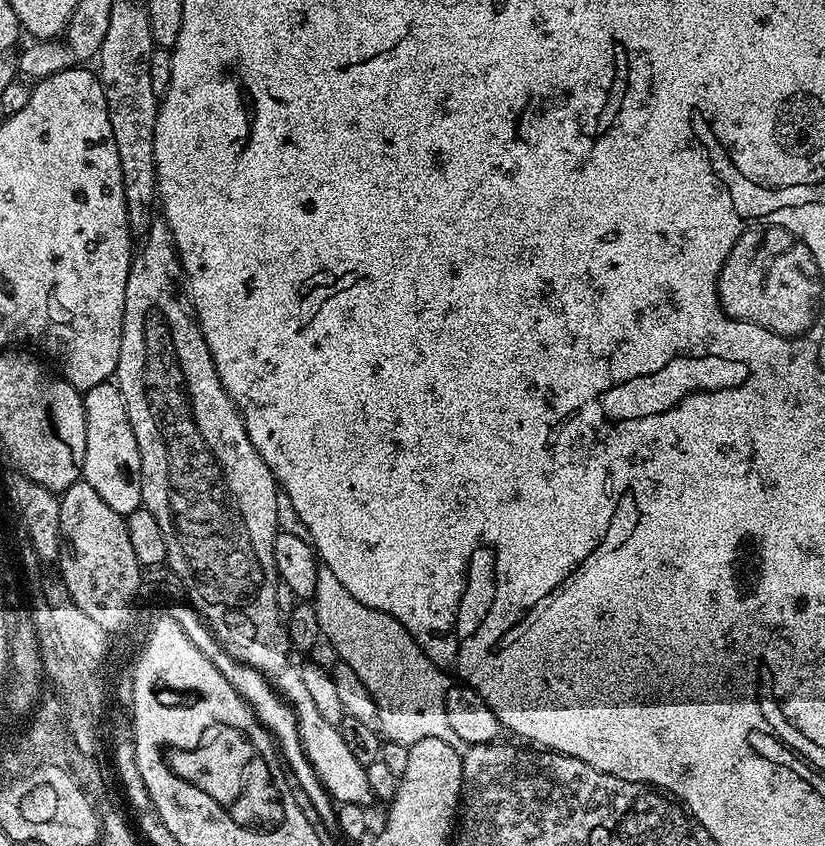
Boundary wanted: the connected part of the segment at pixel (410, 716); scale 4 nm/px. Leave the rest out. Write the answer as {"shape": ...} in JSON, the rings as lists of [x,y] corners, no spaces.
{"shape":[[[320,566],[314,597],[320,636],[340,655],[339,659],[358,674],[362,686],[376,703],[378,728],[385,737],[409,746],[424,738],[440,738],[459,749],[461,740],[447,721],[444,700],[449,677],[414,642],[414,638],[390,614],[374,610],[346,590],[330,570]]]}

